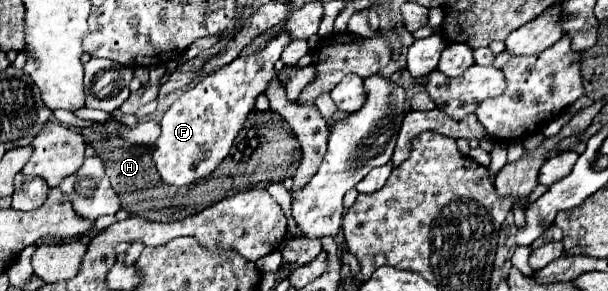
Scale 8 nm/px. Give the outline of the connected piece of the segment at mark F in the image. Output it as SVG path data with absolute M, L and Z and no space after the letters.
M287 30L279 32L261 52L235 58L231 64L205 76L193 88L185 90L181 98L173 102L173 106L163 114L161 136L153 146L153 162L167 184L193 184L209 176L221 164L221 160L229 154L237 132L245 124L247 114L253 110L255 98L265 92L267 80L275 76L273 66L289 42L291 34Z

